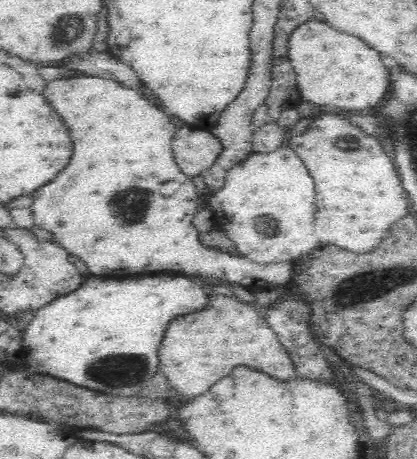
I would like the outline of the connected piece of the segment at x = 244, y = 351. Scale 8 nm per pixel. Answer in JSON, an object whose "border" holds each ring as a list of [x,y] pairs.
{"border":[[[214,293],[211,294],[210,304],[208,304],[206,309],[196,311],[196,314],[188,314],[188,316],[184,316],[184,318],[180,318],[180,320],[172,320],[172,326],[168,326],[166,338],[164,338],[164,342],[162,342],[162,346],[160,348],[159,364],[160,370],[162,370],[162,372],[164,372],[164,376],[170,380],[170,384],[176,388],[176,392],[180,392],[180,394],[184,394],[184,396],[198,396],[198,394],[202,394],[202,392],[204,392],[204,390],[208,390],[208,388],[210,388],[214,382],[218,382],[220,378],[224,378],[226,374],[230,374],[230,372],[232,372],[236,366],[240,366],[240,364],[254,368],[254,370],[268,374],[268,376],[276,378],[276,380],[282,380],[282,382],[288,382],[288,380],[294,379],[295,368],[291,356],[283,348],[283,345],[280,343],[277,334],[274,332],[274,329],[267,323],[260,308],[245,303],[241,300],[234,300],[234,298],[229,297],[228,295],[220,295]]]}

